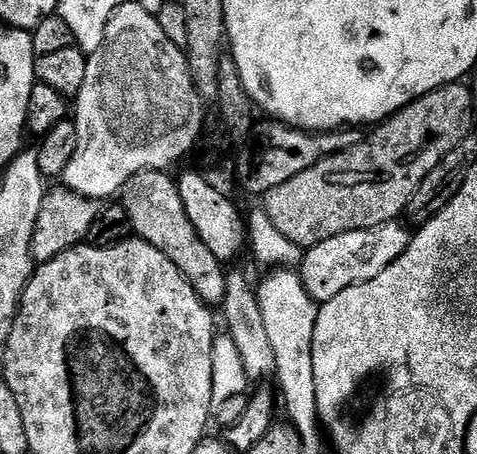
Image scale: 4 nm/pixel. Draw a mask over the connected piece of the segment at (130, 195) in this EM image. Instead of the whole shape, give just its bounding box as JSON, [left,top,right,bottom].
[119,170,227,305]

